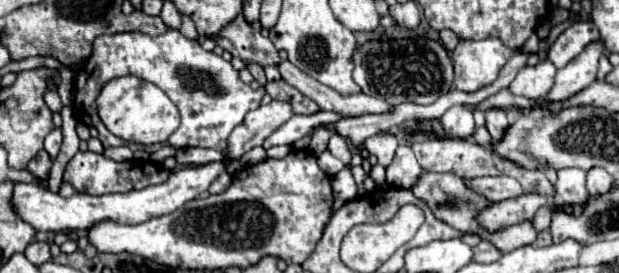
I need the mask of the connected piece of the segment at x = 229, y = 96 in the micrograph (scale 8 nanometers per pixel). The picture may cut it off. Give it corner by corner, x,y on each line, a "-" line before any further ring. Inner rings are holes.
165,31
163,35
157,35
157,37
151,37
151,35
145,35
145,33
117,33
117,35
97,37
97,41
93,43
93,55
87,59
87,63
83,67
83,73
85,73
83,83
79,81
79,77
75,79
75,83
77,83
77,103
75,103
77,105
77,117
79,117
79,121
83,121
87,125
99,127
99,131
101,131
99,139
103,143
115,143
113,141
115,137
103,127
103,123
98,116
97,95
99,95
99,91
105,83
109,83
111,79
123,77
123,75
135,75
139,79
155,83
179,107
181,125
166,142
173,147
177,147
177,149
181,149
181,147
211,147
211,149
217,149
217,151
225,151
227,149
227,137
233,131
233,127
243,121
247,111
257,109
263,95
265,95
263,87
253,91
249,85
245,85
239,79
239,73
233,69
233,65
229,61
225,61
223,57
219,57
215,53
205,51
199,45
199,41
189,41
179,31

